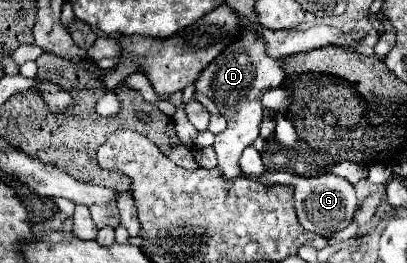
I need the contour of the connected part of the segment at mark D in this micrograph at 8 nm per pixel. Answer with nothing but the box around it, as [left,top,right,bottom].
[196,34,284,178]

